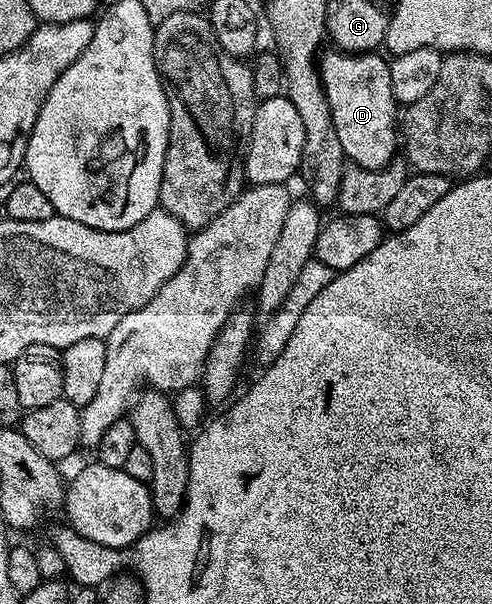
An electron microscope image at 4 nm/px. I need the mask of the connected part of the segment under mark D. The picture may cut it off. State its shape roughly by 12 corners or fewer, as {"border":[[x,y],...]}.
{"border":[[325,51],[320,81],[345,157],[398,156],[398,105],[380,54]]}

